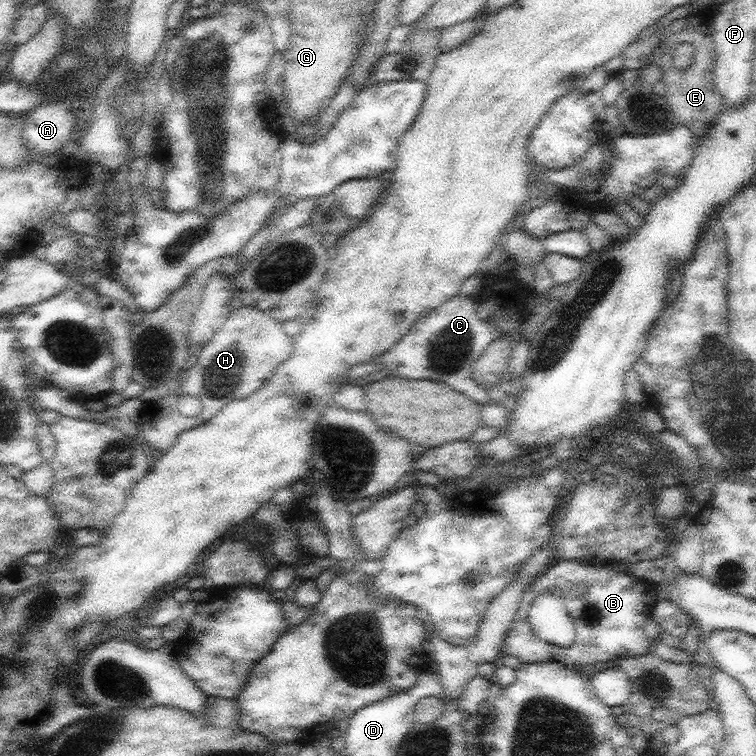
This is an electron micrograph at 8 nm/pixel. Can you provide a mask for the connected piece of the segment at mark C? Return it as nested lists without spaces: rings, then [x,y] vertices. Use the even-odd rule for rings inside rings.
[[[456,295],[425,314],[398,344],[370,363],[382,364],[384,369],[401,378],[444,382],[481,405],[492,402],[486,389],[474,380],[472,369],[500,333],[478,314],[478,305],[473,297]]]

